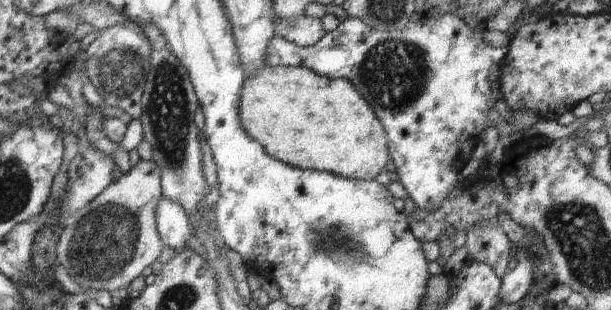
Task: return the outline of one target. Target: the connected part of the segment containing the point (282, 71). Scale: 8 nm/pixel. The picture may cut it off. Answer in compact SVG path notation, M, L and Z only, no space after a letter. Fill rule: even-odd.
M264 64L259 70L249 73L245 76L242 89L240 90L238 100L238 119L242 129L254 141L257 141L266 150L268 155L274 159L280 160L285 164L303 170L318 170L328 172L332 175L342 176L353 180L374 180L376 175L385 168L385 165L390 160L388 151L388 138L384 126L372 111L371 105L358 93L358 90L350 83L350 80L342 78L330 79L326 76L318 75L311 69L304 66L271 66Z

